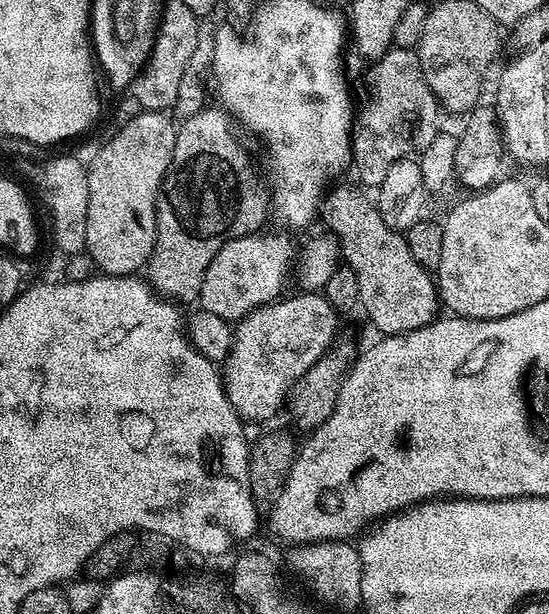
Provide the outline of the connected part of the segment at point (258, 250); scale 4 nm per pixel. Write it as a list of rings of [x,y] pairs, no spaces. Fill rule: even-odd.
[[[254,234],[229,240],[207,266],[199,304],[202,309],[230,322],[243,319],[249,312],[282,299],[285,279],[290,279],[295,264],[293,244],[285,236]]]

